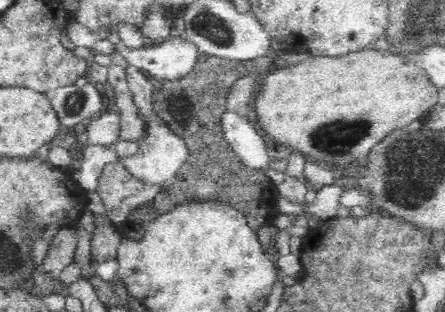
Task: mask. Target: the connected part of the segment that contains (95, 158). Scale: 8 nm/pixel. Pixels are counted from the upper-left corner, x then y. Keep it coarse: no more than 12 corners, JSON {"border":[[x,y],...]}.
{"border":[[90,144],[83,150],[73,181],[97,191],[109,162],[118,161],[115,146]]}

